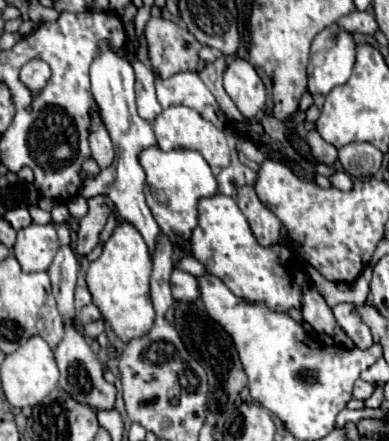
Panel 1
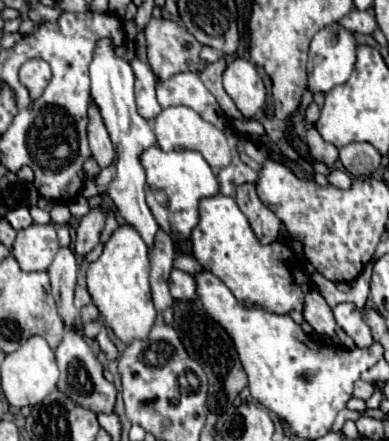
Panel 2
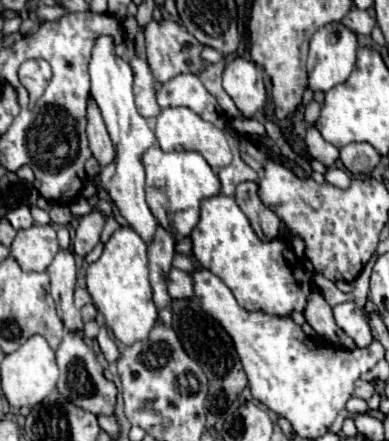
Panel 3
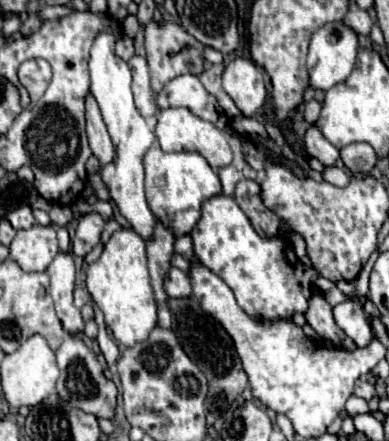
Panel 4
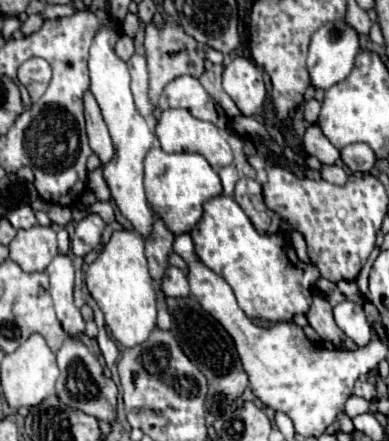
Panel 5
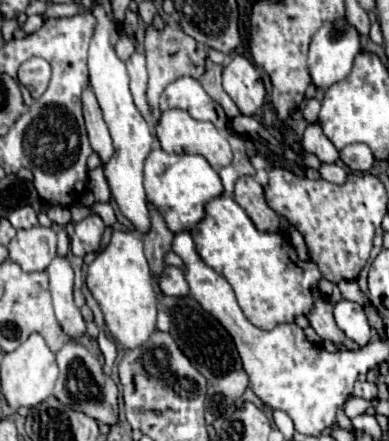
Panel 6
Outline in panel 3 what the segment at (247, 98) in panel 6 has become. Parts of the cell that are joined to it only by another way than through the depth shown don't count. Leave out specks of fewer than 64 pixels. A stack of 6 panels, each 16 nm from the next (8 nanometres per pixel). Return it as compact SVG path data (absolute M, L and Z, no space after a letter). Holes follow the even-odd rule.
M234 58L224 70L224 90L234 100L242 116L252 118L266 102L266 88L258 68L244 58Z

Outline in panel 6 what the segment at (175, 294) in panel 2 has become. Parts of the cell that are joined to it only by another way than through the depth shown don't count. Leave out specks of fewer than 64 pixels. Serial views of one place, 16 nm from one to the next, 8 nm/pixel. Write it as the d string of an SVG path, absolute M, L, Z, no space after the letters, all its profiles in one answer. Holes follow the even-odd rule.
M166 266L160 276L160 288L168 296L188 296L188 284L184 272L176 266Z

